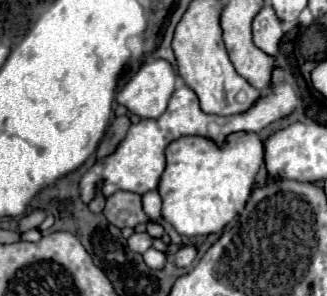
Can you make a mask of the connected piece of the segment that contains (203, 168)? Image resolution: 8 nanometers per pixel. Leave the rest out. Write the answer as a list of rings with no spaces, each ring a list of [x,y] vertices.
[[[183,136],[167,146],[165,156],[167,168],[157,188],[163,198],[161,216],[179,236],[203,236],[221,232],[245,208],[255,176],[263,164],[263,142],[259,136],[235,136],[235,140],[227,140],[223,148],[215,148],[215,144],[211,144],[207,138]]]

